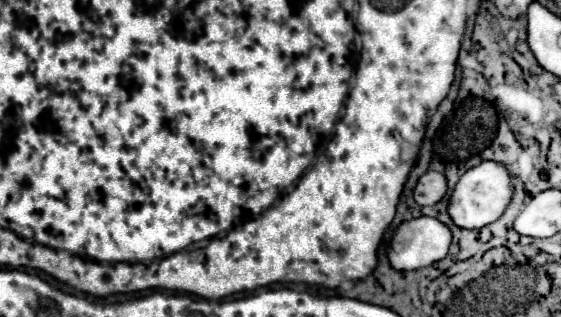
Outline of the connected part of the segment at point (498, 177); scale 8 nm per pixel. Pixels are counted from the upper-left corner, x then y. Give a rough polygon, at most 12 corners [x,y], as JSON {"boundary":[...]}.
{"boundary":[[498,162],[470,168],[448,200],[458,228],[500,218],[512,198]]}

